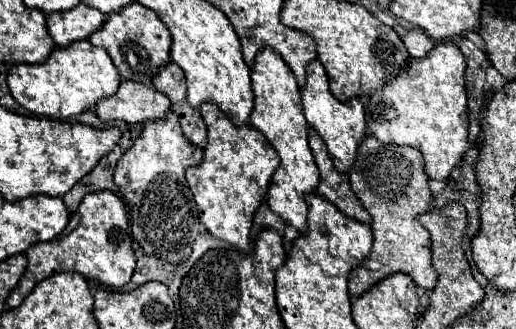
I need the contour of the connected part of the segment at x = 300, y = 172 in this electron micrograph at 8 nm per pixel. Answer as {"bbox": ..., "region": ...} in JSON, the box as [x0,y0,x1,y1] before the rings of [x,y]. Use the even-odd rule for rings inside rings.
{"bbox":[250,49,318,233],"region":[[[260,49],[258,55],[254,57],[250,79],[252,79],[252,91],[254,91],[254,109],[250,113],[250,125],[264,133],[264,137],[280,157],[280,165],[274,171],[268,187],[268,205],[284,221],[288,221],[300,233],[304,233],[306,215],[308,215],[304,195],[316,191],[318,167],[308,147],[308,123],[302,113],[300,89],[298,89],[296,77],[292,75],[290,67],[274,49]]]}

